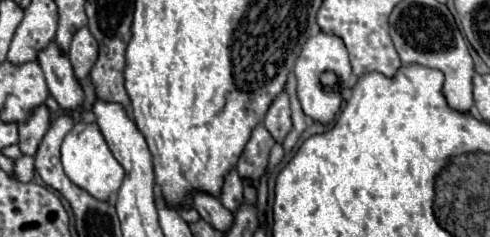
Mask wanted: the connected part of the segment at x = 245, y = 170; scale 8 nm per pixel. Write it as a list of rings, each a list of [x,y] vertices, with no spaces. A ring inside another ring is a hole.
[[[258,125],[252,131],[252,137],[246,145],[244,155],[240,157],[236,171],[242,179],[250,179],[252,185],[258,185],[262,175],[268,169],[268,157],[270,157],[270,149],[274,147],[274,139],[272,135],[264,129],[264,125]]]

